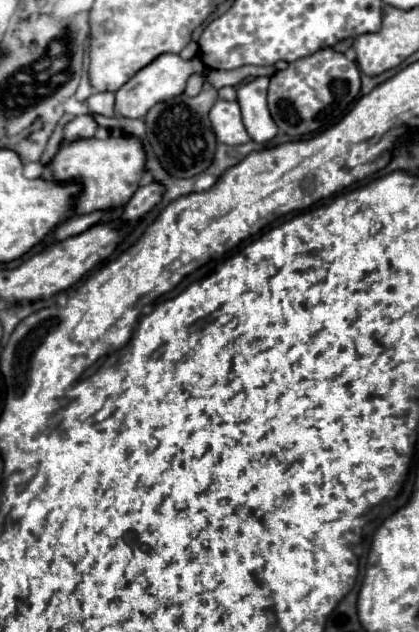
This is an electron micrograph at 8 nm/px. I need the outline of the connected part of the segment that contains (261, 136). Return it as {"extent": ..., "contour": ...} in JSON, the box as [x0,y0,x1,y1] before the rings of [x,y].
{"extent":[237,77,277,143],"contour":[[[257,77],[237,89],[237,103],[243,113],[245,129],[257,143],[267,143],[277,135],[277,125],[267,109],[267,85],[269,77]]]}

